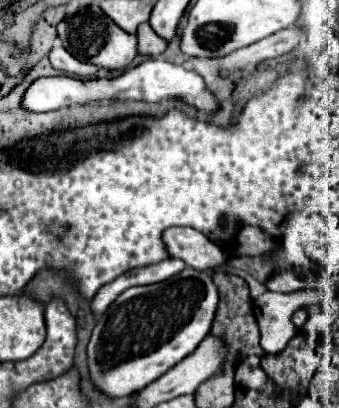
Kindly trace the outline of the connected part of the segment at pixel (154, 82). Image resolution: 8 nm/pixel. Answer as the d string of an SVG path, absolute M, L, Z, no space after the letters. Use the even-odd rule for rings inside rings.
M144 60L138 66L132 66L124 70L116 78L92 78L92 80L80 80L72 76L52 76L52 78L38 78L32 82L32 86L26 90L26 96L22 100L24 108L30 108L32 112L48 112L58 110L66 106L86 104L86 102L98 102L98 100L146 100L146 102L160 102L166 98L182 98L194 108L200 110L216 110L216 98L208 92L204 80L196 72L188 72L186 68L178 64L170 64L164 60Z

